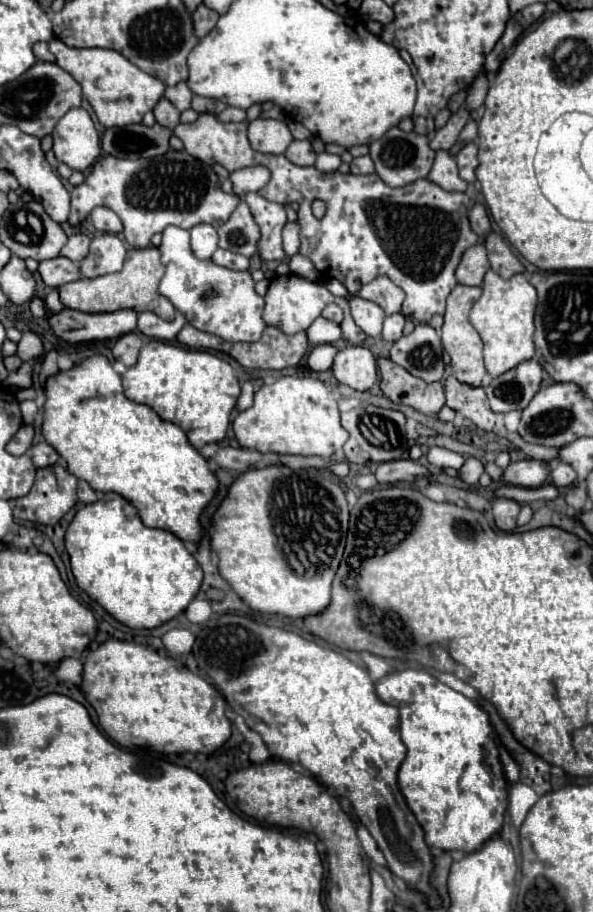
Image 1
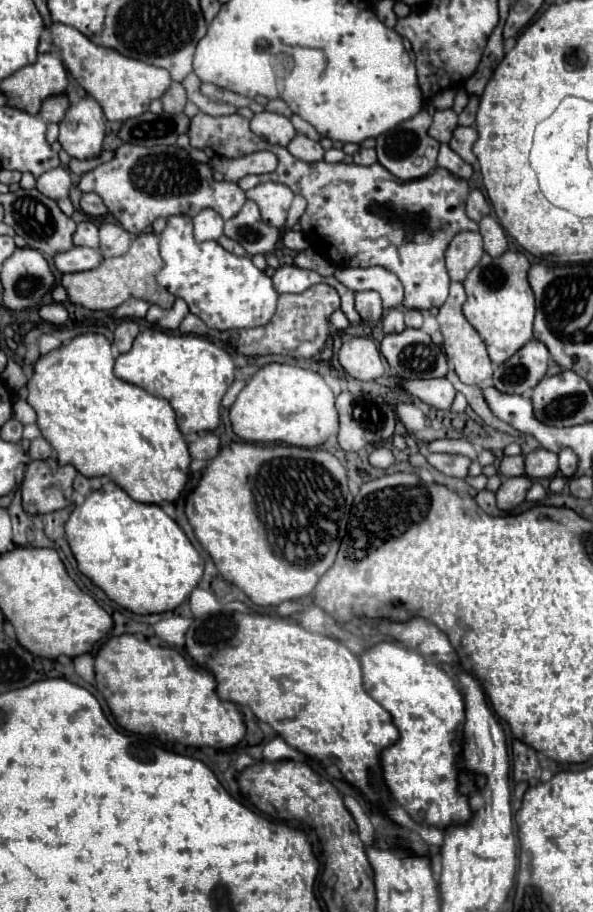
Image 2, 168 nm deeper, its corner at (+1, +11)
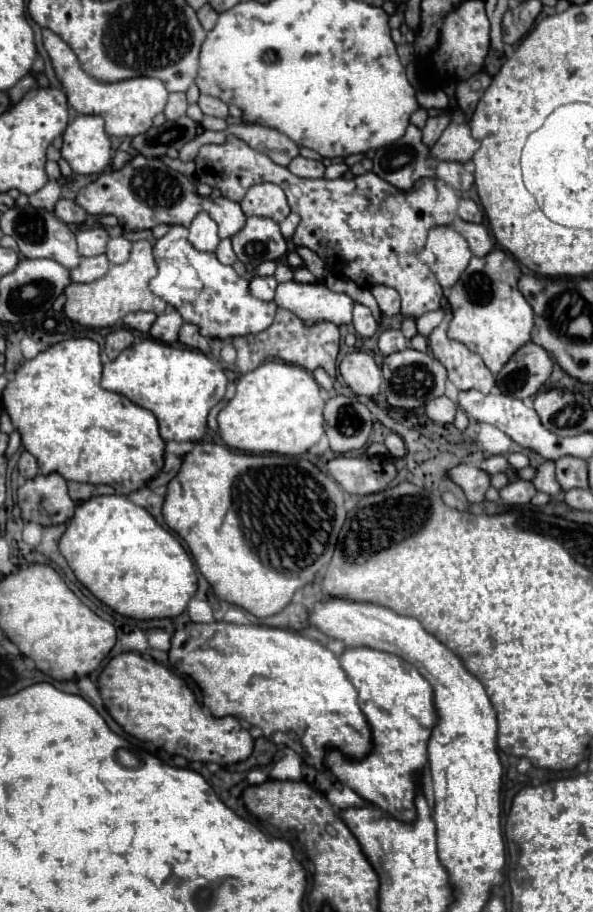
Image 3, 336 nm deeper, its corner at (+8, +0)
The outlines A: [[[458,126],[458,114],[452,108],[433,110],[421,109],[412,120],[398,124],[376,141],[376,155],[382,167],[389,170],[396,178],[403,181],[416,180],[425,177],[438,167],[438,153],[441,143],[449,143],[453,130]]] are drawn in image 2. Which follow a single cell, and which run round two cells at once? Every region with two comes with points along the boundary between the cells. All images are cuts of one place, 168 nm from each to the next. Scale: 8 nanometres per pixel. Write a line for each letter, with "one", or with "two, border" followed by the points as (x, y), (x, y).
A: two, border (432, 114), (427, 132), (440, 143)

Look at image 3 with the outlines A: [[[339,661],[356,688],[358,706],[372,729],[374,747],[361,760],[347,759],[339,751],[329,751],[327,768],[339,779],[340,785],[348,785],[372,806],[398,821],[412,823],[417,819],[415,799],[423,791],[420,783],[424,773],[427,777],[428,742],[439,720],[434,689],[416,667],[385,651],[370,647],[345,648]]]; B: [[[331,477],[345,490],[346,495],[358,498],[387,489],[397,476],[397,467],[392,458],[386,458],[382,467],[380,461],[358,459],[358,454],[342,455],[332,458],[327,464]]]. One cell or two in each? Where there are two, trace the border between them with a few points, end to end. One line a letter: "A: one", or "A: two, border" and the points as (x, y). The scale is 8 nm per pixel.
A: one
B: one

